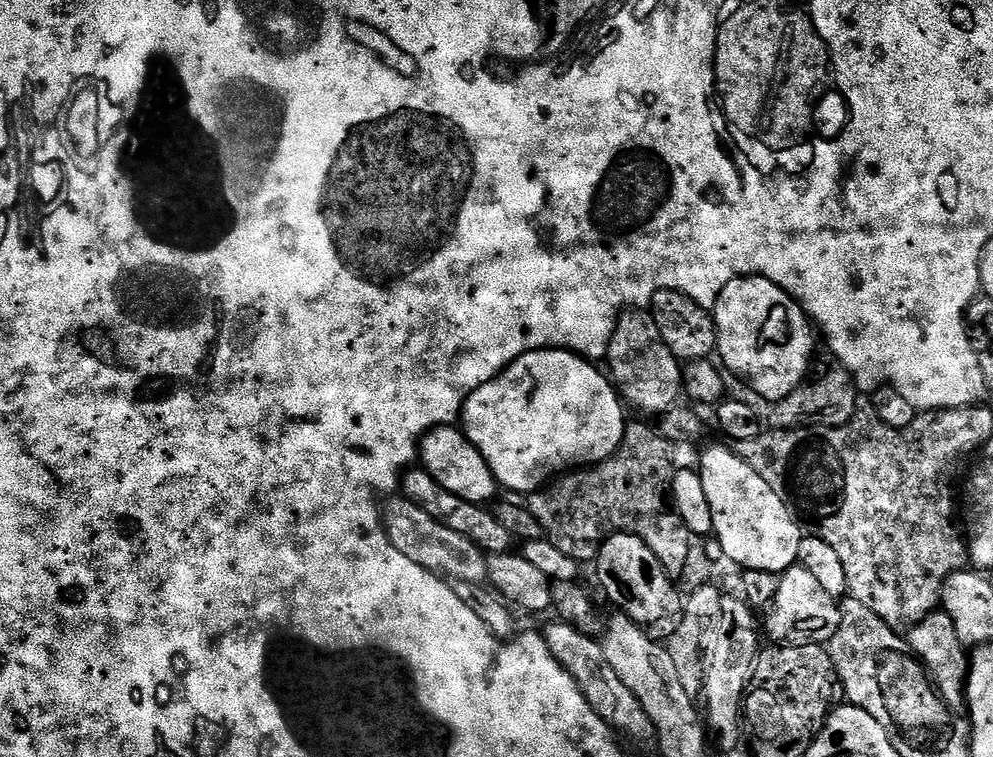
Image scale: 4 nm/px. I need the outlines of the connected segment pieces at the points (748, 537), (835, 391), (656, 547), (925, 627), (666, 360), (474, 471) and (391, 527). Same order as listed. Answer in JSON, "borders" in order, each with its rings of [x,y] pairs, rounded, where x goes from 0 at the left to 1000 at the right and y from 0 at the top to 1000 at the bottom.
{"borders":[[[[723,587],[711,593],[705,602],[703,622],[711,663],[715,663],[720,712],[725,715],[734,741],[746,745],[746,752],[767,753],[770,758],[789,758],[802,745],[807,697],[794,678],[788,658],[743,605],[740,594]]],[[[840,473],[833,474],[823,474],[808,506],[795,523],[776,535],[778,567],[843,565],[856,557],[857,550],[862,544],[864,514],[852,483]]],[[[633,559],[628,567],[628,577],[622,594],[605,613],[598,613],[591,618],[577,621],[563,631],[557,633],[551,642],[535,651],[531,657],[530,668],[538,684],[542,684],[542,695],[546,695],[549,709],[566,732],[574,732],[574,737],[585,742],[599,741],[604,723],[621,703],[629,703],[635,708],[647,711],[651,721],[667,742],[671,758],[684,764],[697,734],[699,709],[691,690],[681,672],[677,662],[677,643],[683,622],[681,614],[682,588],[665,576],[660,564],[653,560]]],[[[950,806],[937,810],[933,816],[928,816],[928,822],[913,831],[912,844],[918,856],[919,867],[931,878],[931,886],[934,888],[940,909],[943,910],[951,931],[960,943],[974,942],[977,867],[973,860],[973,852],[968,848],[965,835],[961,830],[957,811]]],[[[652,411],[624,413],[614,446],[611,481],[614,501],[633,540],[641,539],[645,544],[654,544],[665,552],[682,538],[681,527],[686,526],[690,511],[687,481],[679,468],[675,468],[675,457],[667,452],[667,441],[663,441],[663,431]]],[[[462,564],[434,565],[423,583],[421,608],[441,642],[453,647],[453,653],[461,653],[461,658],[469,658],[469,663],[487,668],[492,664],[490,661],[501,659],[502,641],[489,605],[485,605]]],[[[406,658],[392,659],[385,676],[387,703],[393,711],[397,727],[401,732],[409,732],[413,742],[425,748],[430,756],[438,756],[444,764],[452,768],[475,769],[487,771],[491,765],[491,734],[473,711],[465,711],[453,695],[445,695],[429,674],[421,674],[414,663]]]]}

